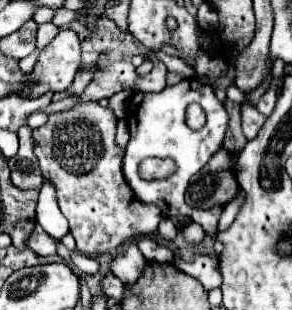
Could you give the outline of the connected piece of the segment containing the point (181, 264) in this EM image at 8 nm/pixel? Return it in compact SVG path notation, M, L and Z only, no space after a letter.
M196 254L192 260L174 260L172 264L178 270L182 270L182 272L194 276L196 280L200 280L206 290L218 288L222 284L222 276L218 272L218 258Z

